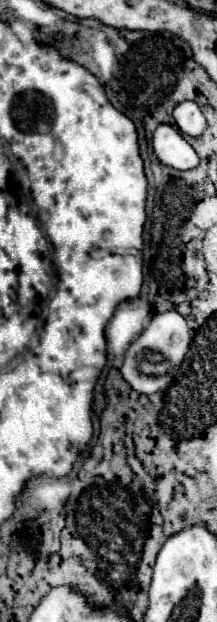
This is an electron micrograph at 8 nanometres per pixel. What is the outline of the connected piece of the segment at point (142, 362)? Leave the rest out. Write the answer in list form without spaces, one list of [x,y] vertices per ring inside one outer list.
[[[177,311],[157,313],[153,317],[153,321],[149,323],[149,327],[129,347],[129,351],[125,355],[125,363],[121,367],[121,375],[139,393],[151,395],[151,393],[163,391],[179,375],[179,365],[185,359],[189,345],[191,345],[191,337],[189,337],[189,327],[187,327],[185,317],[179,315]]]

